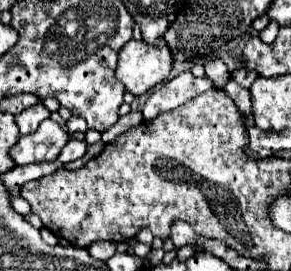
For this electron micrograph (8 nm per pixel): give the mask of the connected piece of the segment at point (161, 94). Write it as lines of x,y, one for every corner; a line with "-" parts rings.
190,71
180,73
178,77
166,81
158,91
152,93
152,97
146,101
142,109
144,119
150,121
164,111
172,111
174,107
188,103
188,99
192,99
194,95
200,95
212,87
214,81
210,77
194,77

